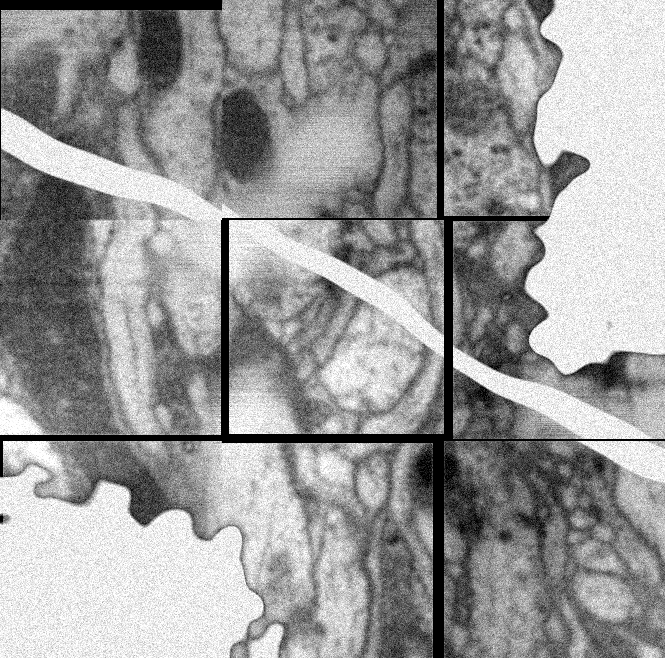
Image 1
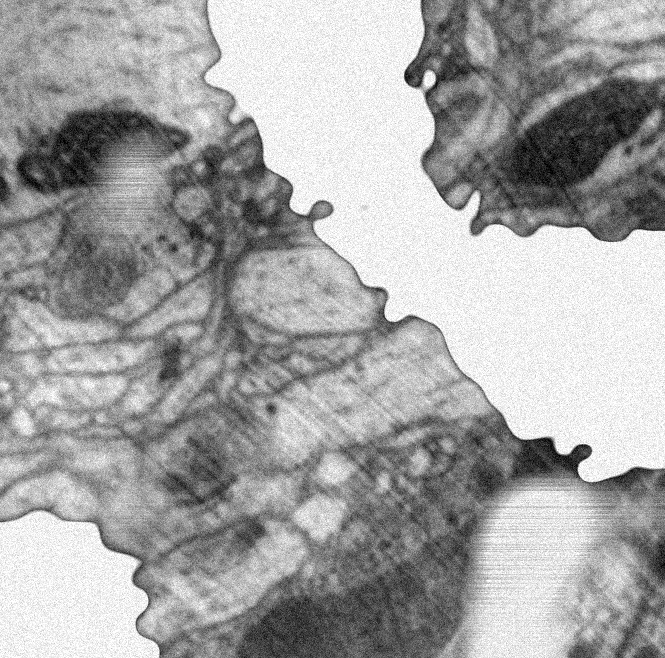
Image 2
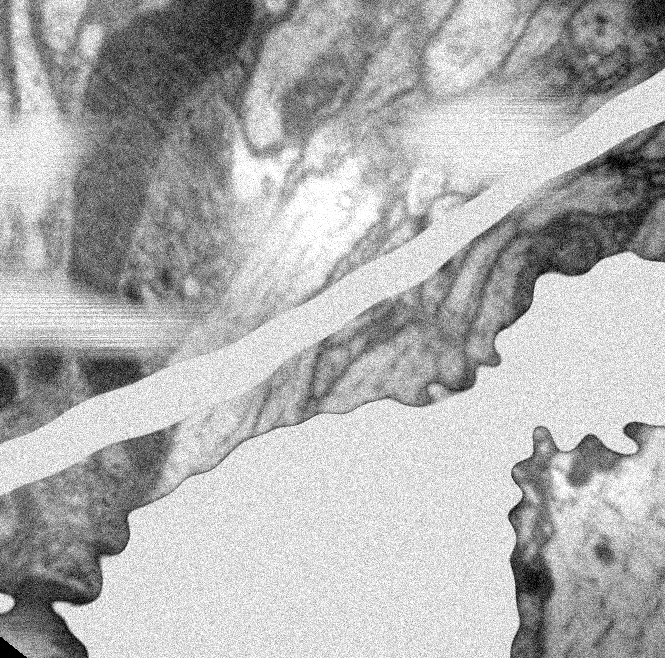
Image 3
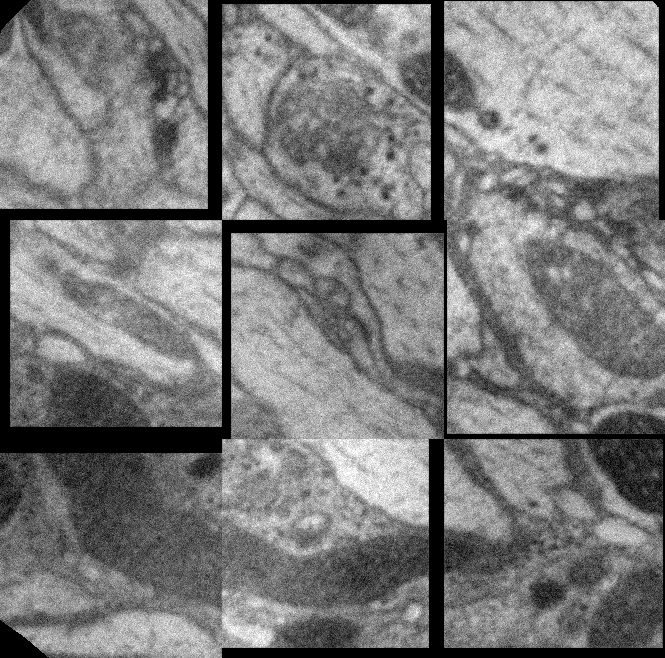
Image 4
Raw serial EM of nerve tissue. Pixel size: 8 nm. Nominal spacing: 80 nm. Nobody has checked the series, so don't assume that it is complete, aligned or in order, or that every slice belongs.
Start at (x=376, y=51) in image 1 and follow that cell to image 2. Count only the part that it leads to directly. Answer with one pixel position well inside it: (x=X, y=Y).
(x=72, y=389)

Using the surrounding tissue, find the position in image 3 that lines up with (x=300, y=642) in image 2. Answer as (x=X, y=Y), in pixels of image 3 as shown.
(x=199, y=29)

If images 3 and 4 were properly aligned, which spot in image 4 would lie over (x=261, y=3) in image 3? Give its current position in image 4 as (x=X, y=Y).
(x=75, y=371)

